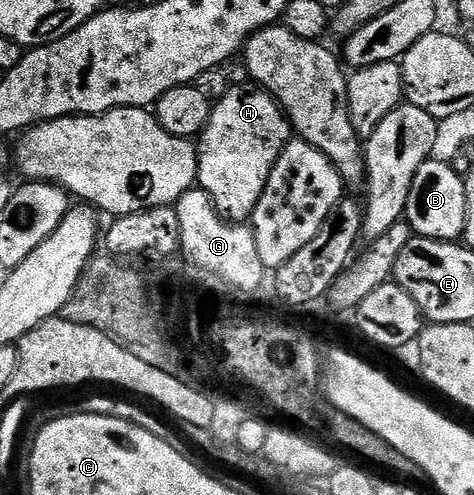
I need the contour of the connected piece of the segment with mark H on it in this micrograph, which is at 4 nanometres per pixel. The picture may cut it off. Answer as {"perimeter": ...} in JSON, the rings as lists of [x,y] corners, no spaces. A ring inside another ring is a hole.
{"perimeter":[[[252,88],[233,89],[230,93],[223,94],[218,101],[216,98],[207,127],[201,133],[197,145],[197,185],[207,191],[221,217],[238,223],[248,222],[252,218],[279,155],[291,140],[289,119],[277,100],[265,89]]]}

